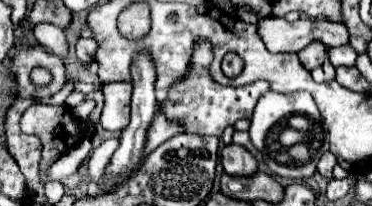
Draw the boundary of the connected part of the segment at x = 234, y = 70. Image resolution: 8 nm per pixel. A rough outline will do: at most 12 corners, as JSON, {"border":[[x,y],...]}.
{"border":[[228,53],[222,61],[226,77],[242,73],[242,59]]}

